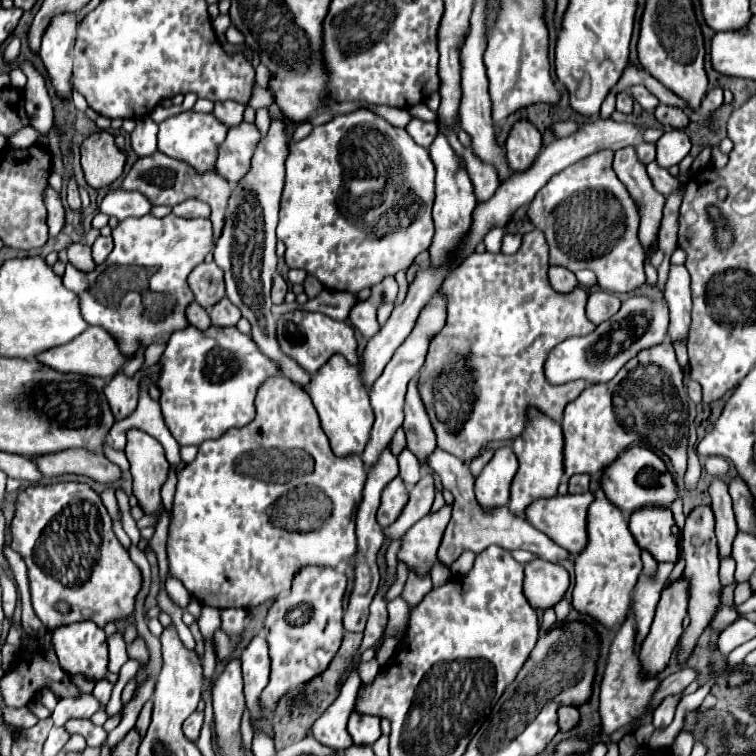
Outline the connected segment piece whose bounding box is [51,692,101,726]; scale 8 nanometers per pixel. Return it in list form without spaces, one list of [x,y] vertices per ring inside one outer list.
[[[81,692],[81,696],[67,698],[65,704],[61,704],[61,700],[59,700],[51,718],[53,718],[55,726],[63,726],[69,718],[91,718],[99,708],[101,708],[101,704],[93,694]]]

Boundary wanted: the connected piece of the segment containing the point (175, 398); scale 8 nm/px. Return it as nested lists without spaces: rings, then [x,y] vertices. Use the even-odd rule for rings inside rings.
[[[191,324],[187,328],[181,328],[173,332],[173,336],[167,342],[167,348],[161,356],[161,376],[157,382],[157,388],[161,388],[161,412],[165,418],[165,424],[173,438],[179,442],[179,446],[195,444],[199,446],[205,440],[217,440],[221,438],[229,428],[243,428],[249,424],[255,416],[255,396],[257,388],[265,384],[269,376],[279,376],[277,364],[269,360],[257,344],[253,344],[253,338],[247,334],[241,334],[235,326],[231,328],[217,328],[211,326],[207,330],[193,328]]]

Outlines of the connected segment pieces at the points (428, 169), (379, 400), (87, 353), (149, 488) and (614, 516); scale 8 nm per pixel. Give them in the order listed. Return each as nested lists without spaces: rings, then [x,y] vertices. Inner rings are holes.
[[[355,110],[351,114],[335,116],[331,122],[313,128],[313,132],[301,140],[289,144],[289,158],[285,162],[287,174],[285,174],[285,188],[281,196],[281,210],[279,210],[279,224],[277,224],[277,238],[283,240],[287,246],[285,250],[285,262],[289,268],[301,268],[307,274],[315,276],[325,288],[337,290],[337,292],[351,292],[357,294],[363,288],[369,288],[377,282],[381,282],[389,274],[397,274],[399,270],[405,270],[411,266],[413,258],[427,250],[433,238],[433,220],[431,220],[431,208],[433,208],[433,192],[435,192],[435,166],[429,158],[429,152],[413,142],[413,138],[405,132],[405,128],[395,128],[383,118],[375,116],[369,110]]]
[[[437,292],[433,296],[433,300],[423,308],[423,312],[419,314],[419,320],[413,328],[413,332],[407,336],[407,340],[397,348],[397,352],[393,354],[393,358],[389,360],[389,364],[385,366],[383,374],[375,380],[375,384],[371,386],[371,406],[375,412],[375,424],[371,428],[371,436],[367,440],[367,446],[361,454],[363,462],[367,468],[371,468],[381,452],[387,448],[387,444],[393,438],[393,432],[397,432],[397,428],[403,424],[403,400],[405,400],[405,392],[407,392],[407,384],[413,376],[419,374],[419,368],[425,362],[425,354],[427,354],[427,346],[429,346],[429,338],[433,336],[433,332],[439,332],[445,324],[445,300],[441,298],[441,294]]]
[[[99,326],[87,328],[81,336],[77,336],[73,342],[69,342],[65,346],[51,348],[49,352],[39,354],[37,360],[59,372],[75,372],[75,374],[97,376],[97,378],[113,378],[115,374],[119,374],[123,370],[123,364],[127,362],[121,348],[117,348],[117,340],[113,340],[113,336],[109,336],[109,332]]]
[[[131,428],[127,432],[125,446],[127,460],[133,474],[133,494],[145,514],[155,514],[159,518],[163,510],[161,486],[169,476],[169,462],[165,460],[163,446],[149,434]]]
[[[601,490],[595,492],[595,502],[589,506],[589,544],[575,558],[575,588],[571,604],[579,614],[585,614],[609,630],[617,630],[629,616],[631,590],[641,574],[641,548],[629,532],[623,512],[615,508]]]

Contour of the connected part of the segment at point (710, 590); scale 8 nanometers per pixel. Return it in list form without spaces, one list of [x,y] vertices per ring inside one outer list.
[[[697,506],[689,512],[687,516],[687,524],[683,530],[683,552],[685,552],[685,572],[683,576],[689,578],[691,588],[689,588],[689,618],[691,624],[687,626],[687,630],[681,636],[681,648],[679,648],[679,662],[685,662],[697,642],[697,638],[701,636],[701,632],[707,628],[707,624],[713,620],[715,610],[719,606],[719,578],[717,578],[717,570],[719,570],[719,552],[717,552],[717,540],[715,540],[715,518],[713,518],[713,510],[711,506]]]

